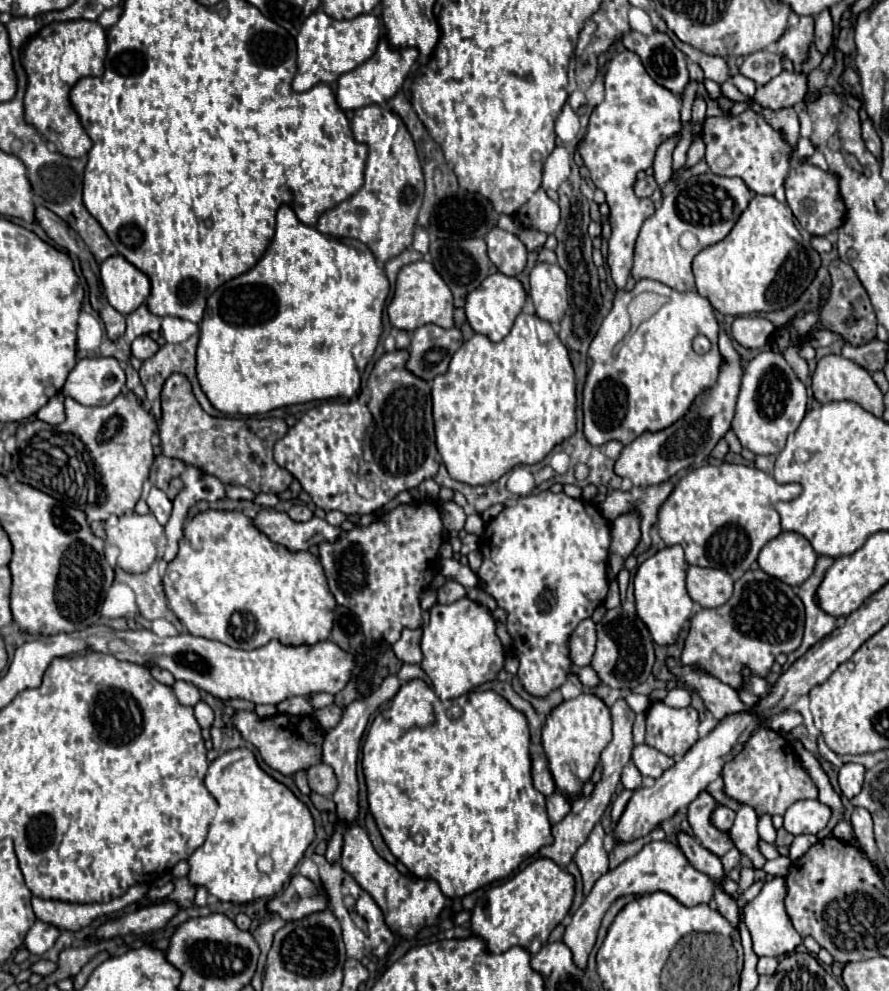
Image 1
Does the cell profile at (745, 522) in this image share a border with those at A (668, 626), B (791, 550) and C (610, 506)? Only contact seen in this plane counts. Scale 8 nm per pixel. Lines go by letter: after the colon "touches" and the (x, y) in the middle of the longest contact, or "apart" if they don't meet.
A: touches (682, 550)
B: touches (766, 543)
C: touches (664, 501)

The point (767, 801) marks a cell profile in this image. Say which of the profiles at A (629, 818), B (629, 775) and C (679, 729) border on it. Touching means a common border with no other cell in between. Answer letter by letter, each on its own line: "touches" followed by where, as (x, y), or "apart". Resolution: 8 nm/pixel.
A: touches (739, 750)
B: apart
C: apart

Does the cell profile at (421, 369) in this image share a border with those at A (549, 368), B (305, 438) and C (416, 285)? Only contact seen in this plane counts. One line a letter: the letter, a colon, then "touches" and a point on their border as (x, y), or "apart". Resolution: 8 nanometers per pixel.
A: touches (449, 363)
B: touches (411, 372)
C: touches (434, 324)

